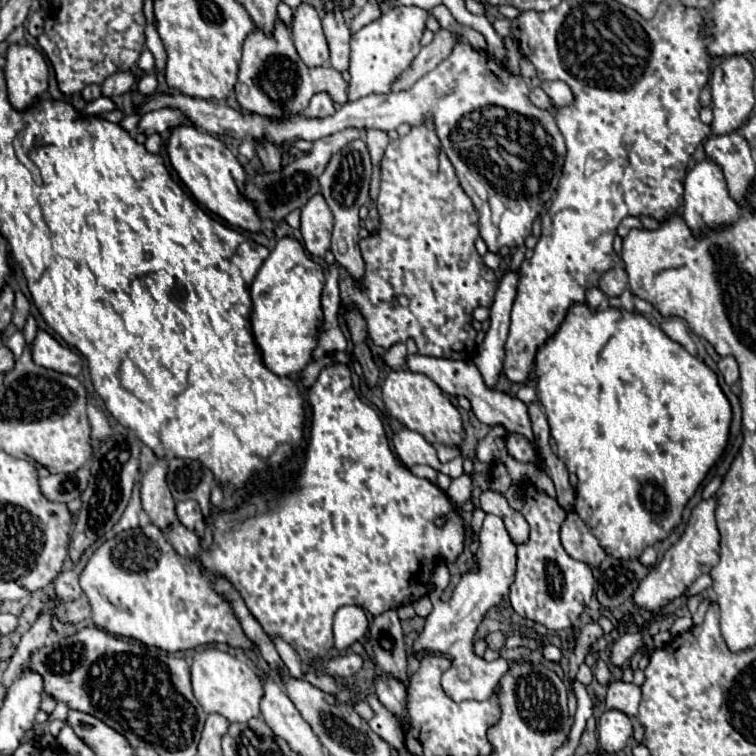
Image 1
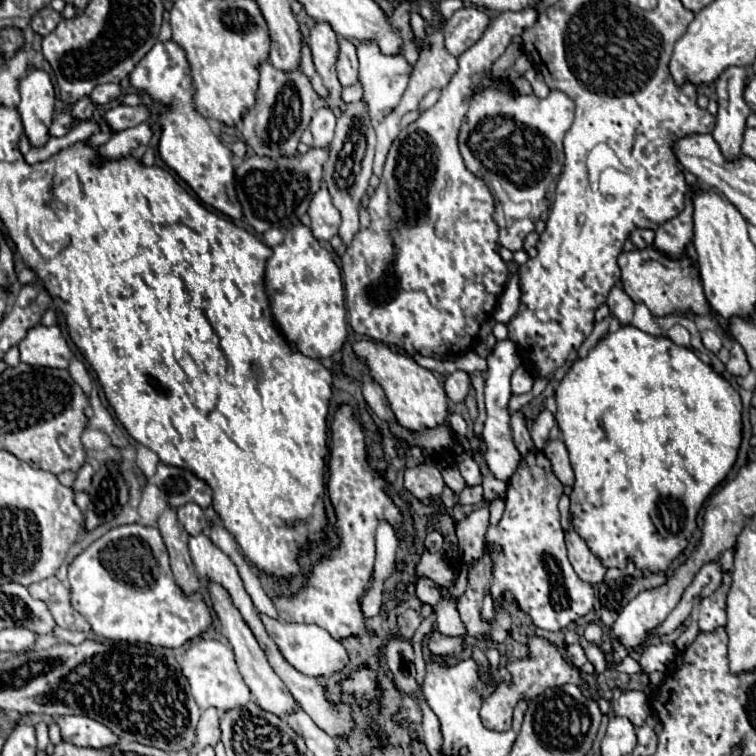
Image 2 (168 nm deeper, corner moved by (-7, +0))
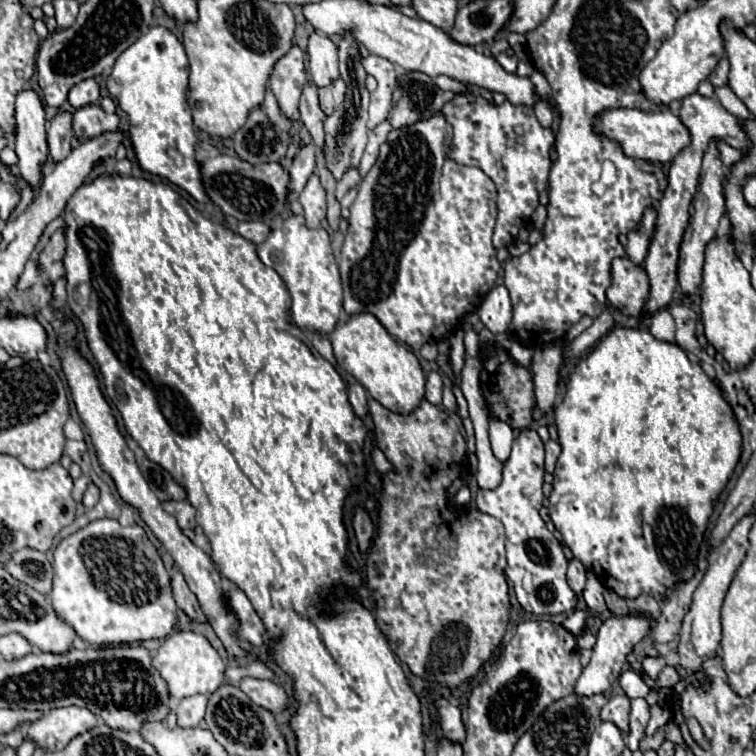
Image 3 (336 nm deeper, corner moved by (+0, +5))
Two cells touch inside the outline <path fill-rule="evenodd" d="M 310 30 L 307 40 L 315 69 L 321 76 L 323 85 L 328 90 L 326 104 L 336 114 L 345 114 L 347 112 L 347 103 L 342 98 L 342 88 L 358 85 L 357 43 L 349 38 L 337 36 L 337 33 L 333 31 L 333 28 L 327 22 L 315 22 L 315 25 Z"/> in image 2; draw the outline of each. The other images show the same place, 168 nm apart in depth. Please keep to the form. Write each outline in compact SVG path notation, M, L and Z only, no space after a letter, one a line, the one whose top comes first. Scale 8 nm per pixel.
M315 22L310 30L307 40L315 69L328 90L326 104L336 114L345 114L347 103L342 98L342 86L336 70L339 52L337 33L327 22Z
M338 36L339 52L336 70L342 88L358 85L358 57L356 42L349 38Z

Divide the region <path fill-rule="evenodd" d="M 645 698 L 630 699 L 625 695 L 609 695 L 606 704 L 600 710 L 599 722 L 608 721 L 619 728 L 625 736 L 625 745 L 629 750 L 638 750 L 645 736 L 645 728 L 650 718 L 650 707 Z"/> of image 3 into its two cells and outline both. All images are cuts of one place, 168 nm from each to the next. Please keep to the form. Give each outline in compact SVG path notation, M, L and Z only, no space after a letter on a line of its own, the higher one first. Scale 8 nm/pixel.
M609 695L606 704L600 710L599 722L608 721L619 728L622 735L629 736L629 715L631 710L631 699L625 695Z
M645 698L631 699L629 715L629 736L625 737L625 745L629 750L638 750L640 741L645 736L645 728L650 718L650 707Z

